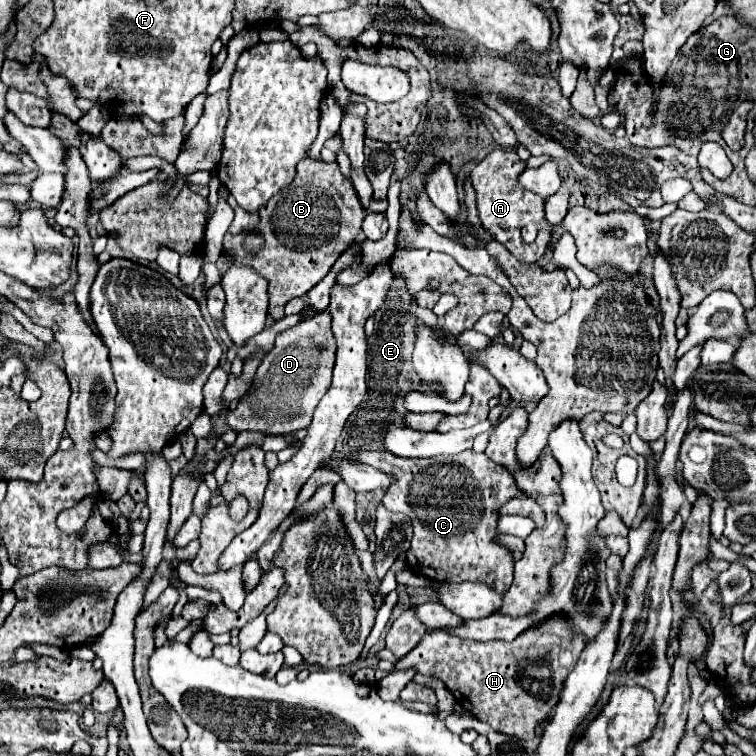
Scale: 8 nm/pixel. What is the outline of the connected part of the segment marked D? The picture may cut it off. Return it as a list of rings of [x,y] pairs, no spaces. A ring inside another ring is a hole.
[[[321,311],[277,335],[275,347],[267,353],[255,373],[251,391],[247,391],[247,395],[239,399],[235,411],[229,411],[227,415],[227,423],[233,429],[275,435],[309,427],[313,411],[331,383],[335,341],[329,323],[329,311]]]

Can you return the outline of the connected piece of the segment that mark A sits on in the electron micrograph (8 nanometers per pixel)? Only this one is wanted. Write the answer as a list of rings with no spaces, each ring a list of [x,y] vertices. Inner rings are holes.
[[[495,149],[471,171],[471,181],[473,181],[473,187],[477,191],[477,207],[479,207],[479,219],[481,219],[483,227],[499,243],[503,243],[519,261],[535,263],[547,251],[551,229],[545,221],[545,211],[543,211],[545,201],[539,195],[533,195],[531,191],[521,189],[521,185],[517,181],[517,177],[521,175],[523,169],[525,169],[525,161],[521,161],[515,151]],[[527,223],[541,225],[539,237],[533,241],[533,245],[527,245],[521,239],[521,227]]]

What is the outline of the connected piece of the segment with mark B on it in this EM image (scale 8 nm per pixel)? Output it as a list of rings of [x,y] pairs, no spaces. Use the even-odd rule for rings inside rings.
[[[307,159],[297,165],[297,177],[285,191],[273,195],[267,205],[259,211],[259,235],[265,245],[257,253],[247,253],[237,247],[237,237],[227,235],[223,239],[223,249],[233,253],[235,261],[251,265],[255,271],[265,275],[269,281],[269,313],[273,317],[283,317],[283,307],[289,299],[301,297],[313,285],[317,285],[333,267],[337,257],[351,245],[363,243],[365,235],[361,223],[367,211],[353,191],[353,183],[343,177],[339,163],[325,163],[321,159]],[[289,233],[335,239],[335,243],[287,243]]]

